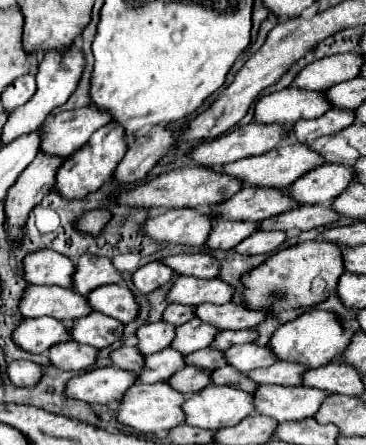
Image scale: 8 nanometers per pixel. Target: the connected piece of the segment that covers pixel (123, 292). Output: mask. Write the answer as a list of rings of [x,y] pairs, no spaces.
[[[102,285],[88,295],[88,303],[94,311],[114,317],[122,323],[132,323],[140,313],[140,305],[126,285]]]

